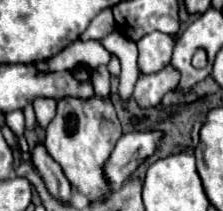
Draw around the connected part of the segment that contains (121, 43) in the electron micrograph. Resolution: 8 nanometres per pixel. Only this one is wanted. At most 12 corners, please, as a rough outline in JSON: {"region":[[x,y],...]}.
{"region":[[115,31],[101,40],[121,65],[121,100],[139,78],[137,44]]}

